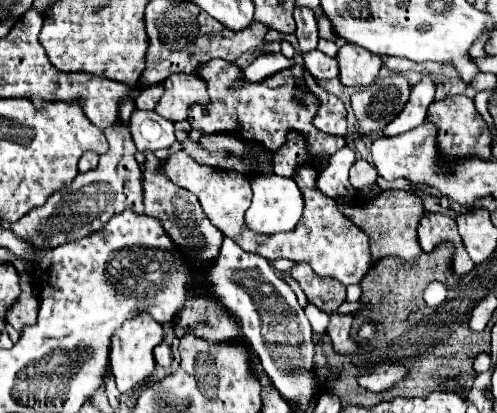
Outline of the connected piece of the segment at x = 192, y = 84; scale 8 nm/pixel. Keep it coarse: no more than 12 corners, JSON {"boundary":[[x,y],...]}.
{"boundary":[[173,74],[155,112],[171,122],[185,120],[195,102],[209,102],[195,74]]}

